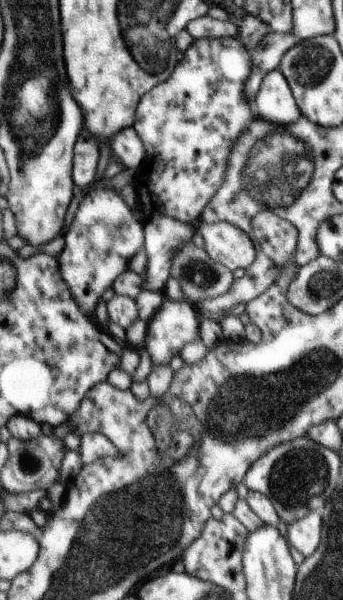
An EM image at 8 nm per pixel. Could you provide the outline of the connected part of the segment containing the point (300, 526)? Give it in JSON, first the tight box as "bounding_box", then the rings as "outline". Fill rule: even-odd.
{"bounding_box":[287,511,323,557],"outline":[[[310,511],[303,519],[287,525],[287,541],[305,557],[313,555],[321,543],[323,516],[317,511]]]}

